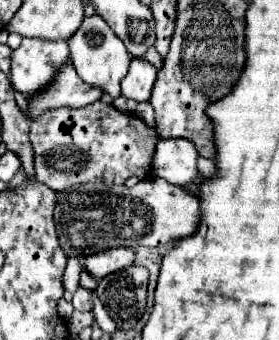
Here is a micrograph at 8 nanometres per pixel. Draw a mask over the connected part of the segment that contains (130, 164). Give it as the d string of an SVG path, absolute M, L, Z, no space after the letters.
M93 102L83 108L57 108L31 122L29 140L35 150L35 176L51 190L59 192L75 184L125 184L129 176L145 180L151 174L151 162L155 156L155 144L159 140L155 128L147 126L139 116L119 112L111 104Z

